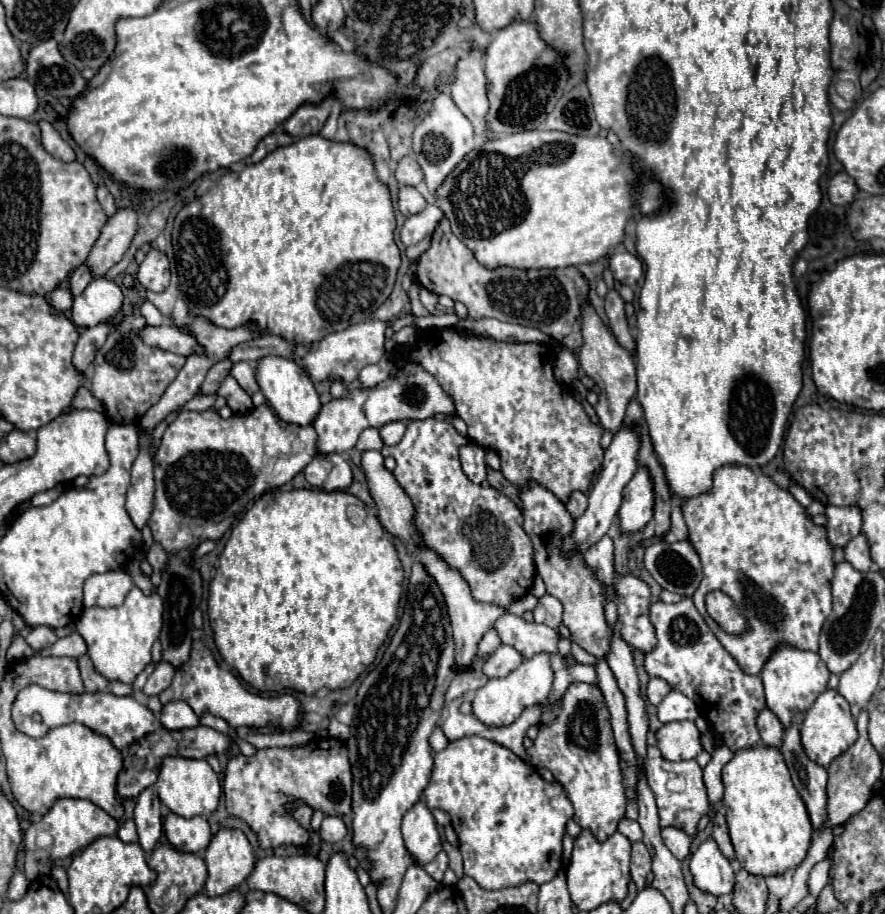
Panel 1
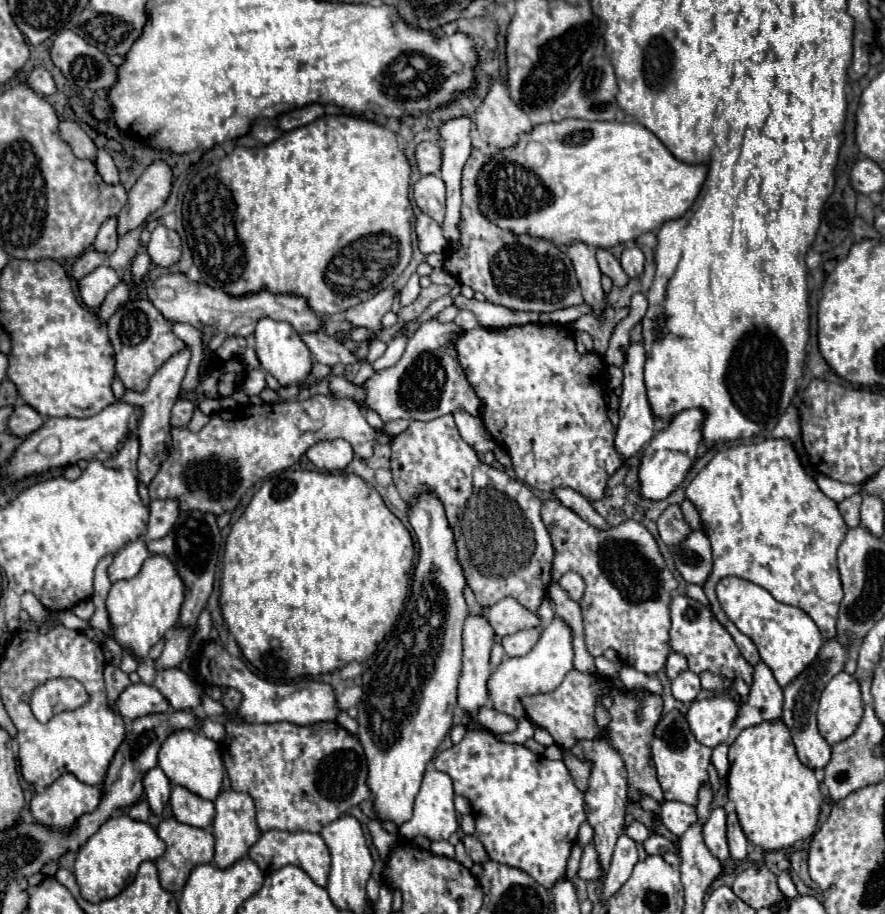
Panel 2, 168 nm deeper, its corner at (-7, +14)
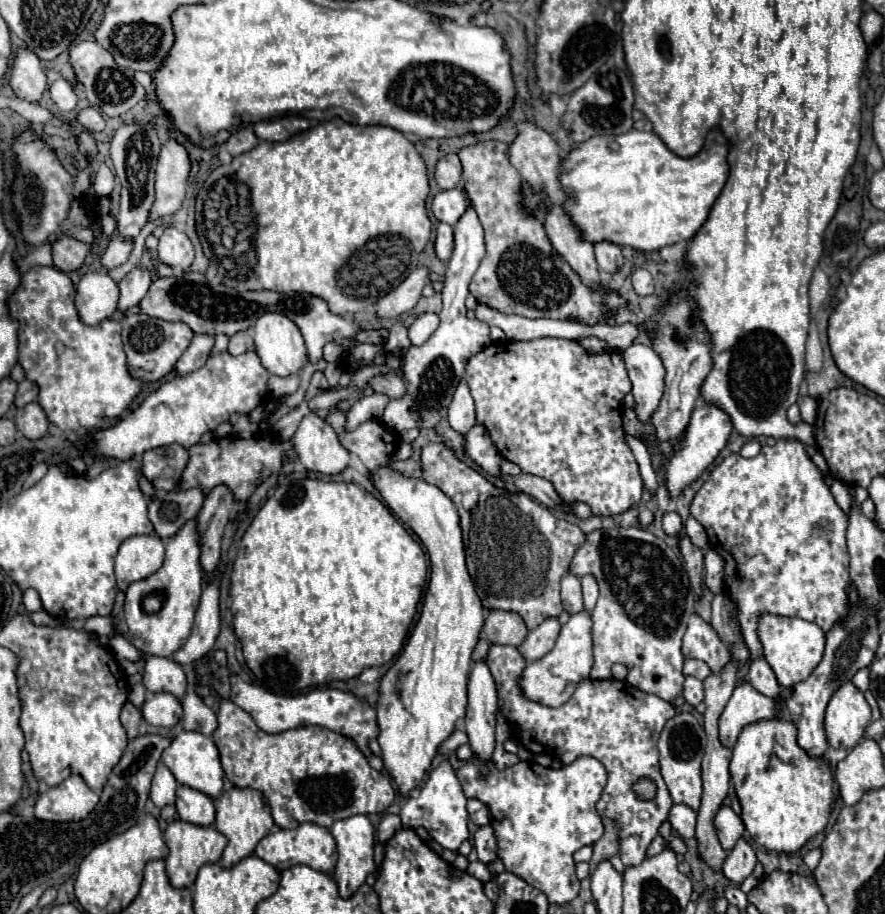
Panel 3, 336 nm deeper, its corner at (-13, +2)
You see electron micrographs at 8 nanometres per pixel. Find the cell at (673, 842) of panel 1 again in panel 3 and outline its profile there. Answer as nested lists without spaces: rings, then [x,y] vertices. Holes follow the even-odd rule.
[[[675,804],[669,812],[669,822],[673,826],[673,832],[683,840],[689,840],[695,836],[695,818],[697,818],[697,812],[685,804]]]

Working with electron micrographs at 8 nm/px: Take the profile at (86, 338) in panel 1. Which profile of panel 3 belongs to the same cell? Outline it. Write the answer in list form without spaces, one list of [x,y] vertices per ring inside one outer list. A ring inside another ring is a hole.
[[[133,268],[121,282],[119,282],[119,304],[117,308],[121,312],[127,312],[129,308],[137,306],[141,302],[141,298],[147,294],[151,286],[151,272],[149,270],[141,270],[141,268]]]

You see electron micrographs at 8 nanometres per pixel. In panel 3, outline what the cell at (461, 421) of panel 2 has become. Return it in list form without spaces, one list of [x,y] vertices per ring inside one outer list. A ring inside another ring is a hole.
[[[465,380],[459,382],[459,388],[457,388],[453,402],[449,406],[449,424],[453,430],[457,430],[463,436],[465,436],[465,432],[469,432],[477,424],[475,404],[473,404],[473,398],[469,394]]]

